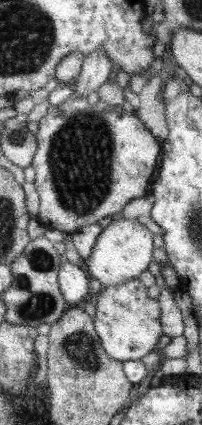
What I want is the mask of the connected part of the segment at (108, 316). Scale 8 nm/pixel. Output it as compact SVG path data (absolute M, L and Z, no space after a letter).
M133 278L127 283L103 287L94 295L97 309L94 327L107 356L114 361L123 363L141 360L153 352L163 336L162 308L159 307L158 299L149 298L147 289L139 278Z

